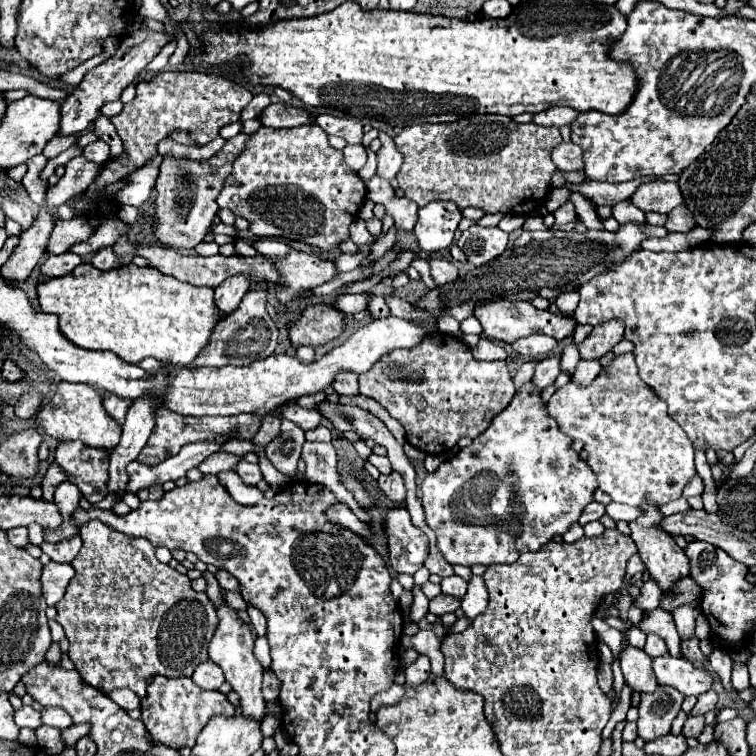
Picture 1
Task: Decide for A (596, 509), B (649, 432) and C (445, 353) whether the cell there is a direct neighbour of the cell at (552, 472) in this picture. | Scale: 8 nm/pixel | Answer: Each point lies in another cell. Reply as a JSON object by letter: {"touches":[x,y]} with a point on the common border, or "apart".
{"A":{"touches":[583,509]},"B":{"touches":[557,423]},"C":{"touches":[495,415]}}

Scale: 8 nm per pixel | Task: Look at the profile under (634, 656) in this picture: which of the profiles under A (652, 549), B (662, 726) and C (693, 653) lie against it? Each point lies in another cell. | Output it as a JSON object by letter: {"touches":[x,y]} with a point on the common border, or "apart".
{"A":"apart","B":{"touches":[650,691]},"C":"apart"}

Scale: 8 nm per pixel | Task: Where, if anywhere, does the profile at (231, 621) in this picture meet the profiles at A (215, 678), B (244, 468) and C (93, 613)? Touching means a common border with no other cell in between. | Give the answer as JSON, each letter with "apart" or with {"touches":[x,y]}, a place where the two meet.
{"A":{"touches":[219,667]},"B":"apart","C":{"touches":[213,633]}}

